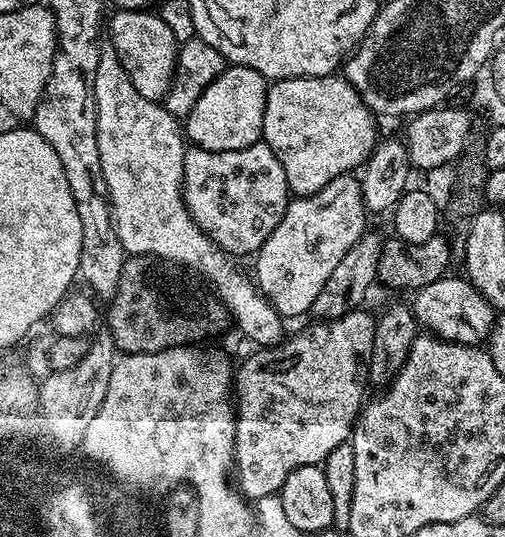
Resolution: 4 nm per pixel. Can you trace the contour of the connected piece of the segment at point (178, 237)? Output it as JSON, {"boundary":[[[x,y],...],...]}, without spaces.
{"boundary":[[[108,42],[100,49],[98,74],[94,74],[94,102],[98,122],[98,158],[106,199],[112,209],[112,224],[125,253],[132,258],[155,258],[160,262],[171,262],[181,269],[189,268],[197,272],[203,283],[228,307],[228,315],[240,327],[240,332],[248,340],[253,340],[256,348],[273,348],[286,339],[285,317],[281,316],[265,300],[256,287],[253,277],[239,268],[237,261],[223,248],[218,247],[194,222],[184,201],[184,154],[186,136],[182,124],[164,109],[163,103],[142,98],[130,82],[124,62],[118,58],[114,46]]]}

